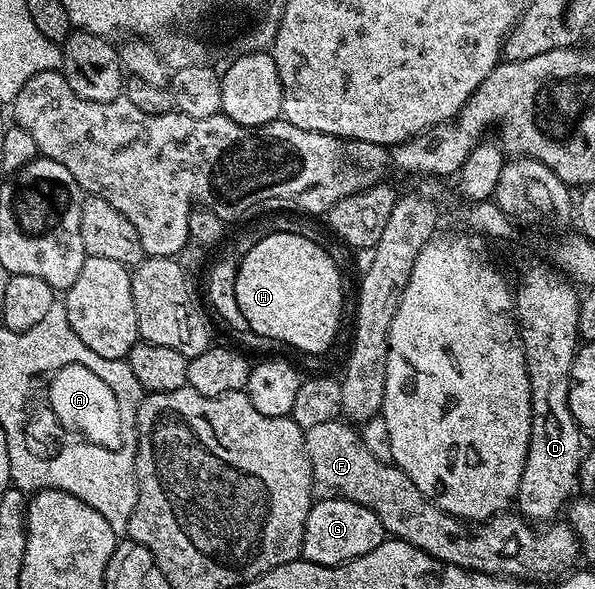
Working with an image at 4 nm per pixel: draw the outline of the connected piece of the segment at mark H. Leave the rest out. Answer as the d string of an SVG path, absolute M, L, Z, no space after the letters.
M267 232L261 238L255 239L252 250L244 254L244 258L238 267L236 274L236 302L240 306L240 314L246 319L246 328L254 331L258 336L267 336L270 340L279 340L282 344L287 344L290 348L295 348L298 352L326 352L330 348L330 343L338 336L338 323L342 320L342 276L343 273L332 262L330 255L326 253L316 242L304 238L300 234L291 232Z

